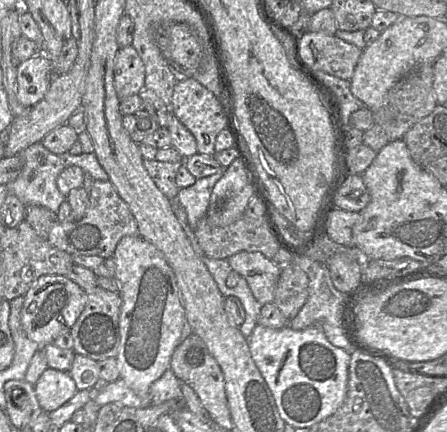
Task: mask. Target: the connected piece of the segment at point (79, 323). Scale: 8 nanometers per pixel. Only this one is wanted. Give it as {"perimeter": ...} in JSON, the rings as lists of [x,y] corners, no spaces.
{"perimeter":[[[96,286],[88,292],[85,306],[74,325],[69,330],[73,339],[73,351],[93,361],[115,358],[119,346],[119,316],[121,298],[119,293]]]}

